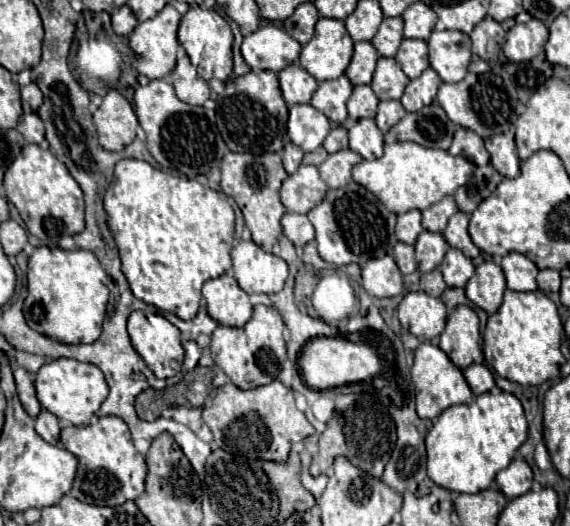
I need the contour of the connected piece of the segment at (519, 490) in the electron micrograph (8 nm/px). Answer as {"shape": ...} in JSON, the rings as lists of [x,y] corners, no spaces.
{"shape":[[[515,457],[507,469],[497,473],[495,481],[507,499],[515,499],[517,495],[525,495],[531,489],[533,473],[525,459]]]}

